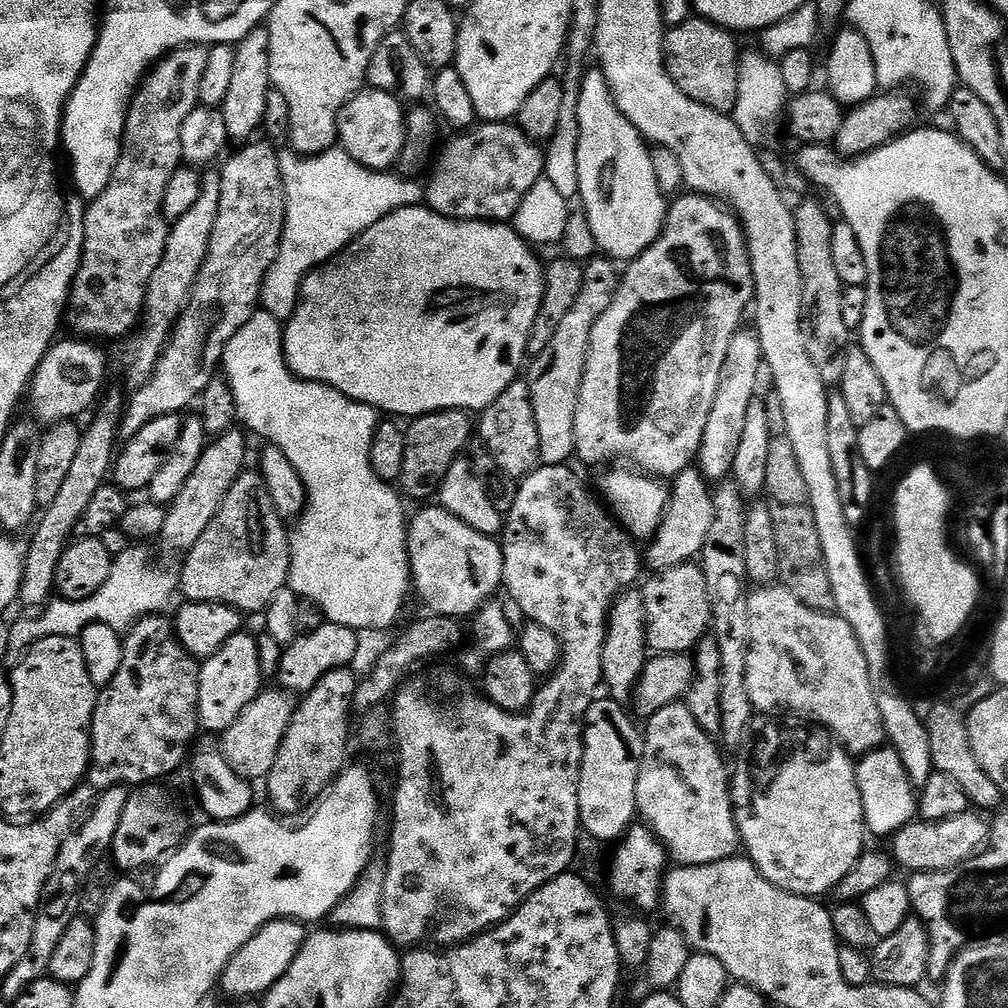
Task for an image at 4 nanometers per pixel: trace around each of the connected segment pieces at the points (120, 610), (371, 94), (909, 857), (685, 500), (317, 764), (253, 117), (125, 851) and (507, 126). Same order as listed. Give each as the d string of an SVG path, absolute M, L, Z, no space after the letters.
M129 546L112 561L110 578L106 578L102 590L98 594L90 594L90 598L81 600L62 600L53 598L35 614L24 614L21 620L13 619L10 630L10 650L6 650L6 658L2 661L5 669L11 670L20 665L28 651L42 638L57 636L79 637L92 624L105 624L117 630L127 629L143 616L154 616L165 611L164 607L178 592L178 576L175 571L163 568L152 561L152 556L144 546Z
M365 87L356 93L346 106L340 111L338 118L338 144L339 147L354 158L362 166L375 172L386 172L397 167L401 154L404 153L404 143L408 140L408 125L406 123L406 108L399 100L377 88Z
M969 810L966 814L958 814L958 818L946 818L942 822L930 822L920 820L907 824L903 830L891 837L890 855L897 865L908 868L909 873L914 872L944 872L948 868L957 868L964 861L972 859L989 843L990 824L986 819L983 820L981 813L976 810Z
M688 465L673 479L669 504L660 528L649 541L644 552L645 563L653 567L653 571L663 571L676 565L689 563L704 548L706 537L710 534L711 523L714 522L714 504L709 483L701 474L699 467Z
M346 667L326 674L296 707L286 738L280 743L278 758L274 758L274 766L266 777L267 803L285 817L294 815L303 804L315 805L331 789L336 777L349 767L348 739L354 736L354 728L348 725L348 719L354 716L352 699L358 683L358 676L352 671Z
M261 26L250 30L246 38L235 45L234 74L230 81L230 91L226 94L226 102L222 111L226 118L226 134L229 141L248 142L255 132L259 133L264 126L266 114L266 98L273 91L270 78L270 34L267 27Z
M153 782L137 787L129 795L126 810L122 810L122 818L118 822L118 830L112 839L110 856L116 859L121 873L136 874L139 868L151 869L172 855L190 835L188 816L180 809L180 804L167 792Z
M480 122L453 136L431 165L427 207L451 220L511 221L531 187L545 175L545 149L512 122Z

